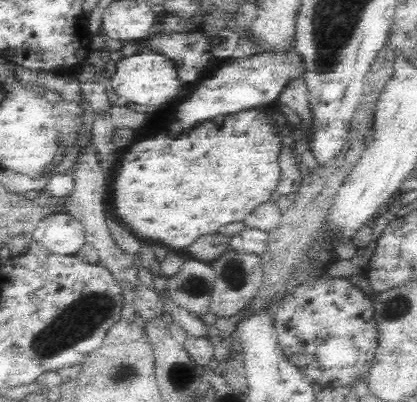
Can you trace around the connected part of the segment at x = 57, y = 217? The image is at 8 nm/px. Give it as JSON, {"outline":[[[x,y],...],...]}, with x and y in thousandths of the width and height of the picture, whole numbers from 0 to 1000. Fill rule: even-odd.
{"outline":[[[163,527],[110,535],[67,592],[141,634],[189,634],[206,622],[197,555]]]}

